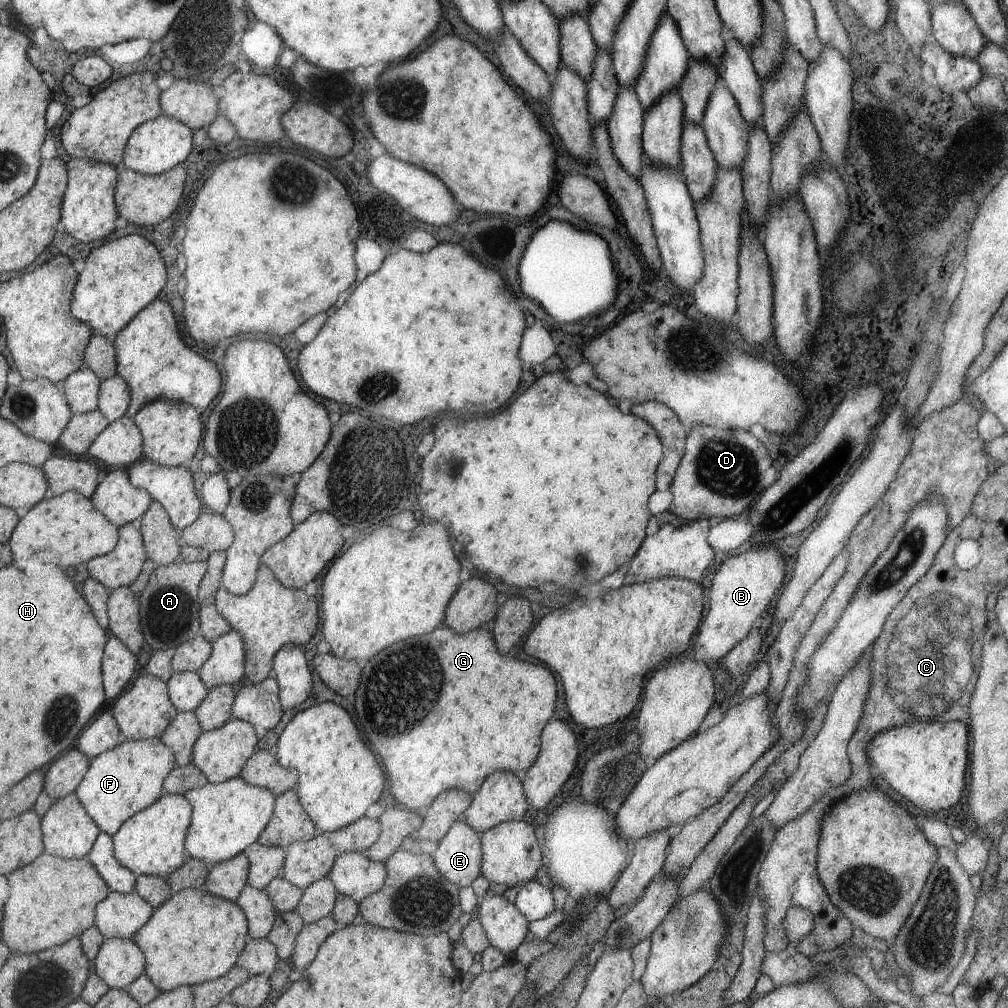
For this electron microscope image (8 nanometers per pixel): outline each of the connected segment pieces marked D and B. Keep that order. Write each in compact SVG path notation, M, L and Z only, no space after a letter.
M695 425L685 437L684 453L668 488L672 494L668 511L683 520L691 521L708 519L711 516L724 519L737 516L751 502L755 502L765 490L763 474L769 466L771 466L771 458L765 450L765 446L757 438L753 438L747 430Z
M747 545L735 556L728 557L719 566L711 578L711 592L709 592L709 610L697 628L697 638L693 644L693 660L698 663L711 665L723 658L741 639L744 639L752 630L753 622L759 616L765 616L765 608L769 604L773 594L783 582L783 558L779 556L779 551L773 546L751 547Z

